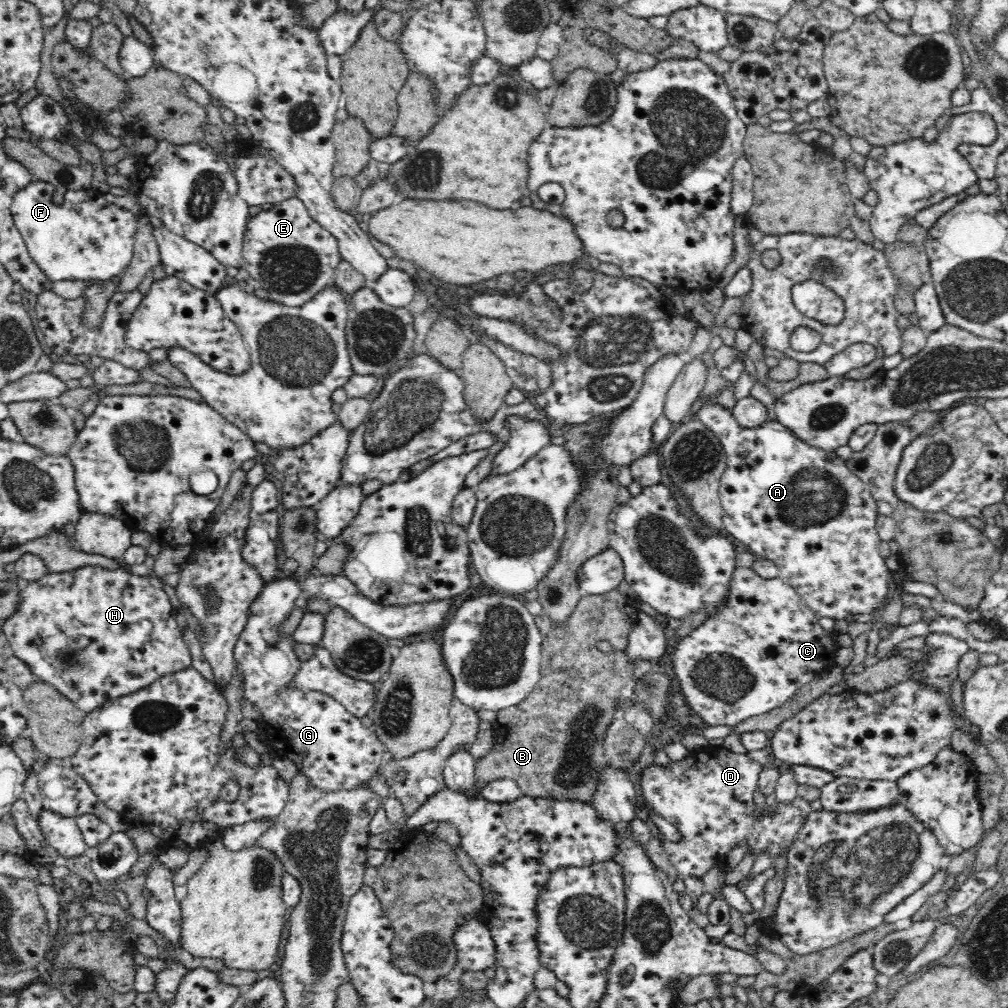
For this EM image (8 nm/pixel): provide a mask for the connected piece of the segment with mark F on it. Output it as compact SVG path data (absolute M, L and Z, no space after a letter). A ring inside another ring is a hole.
M35 180L18 191L10 207L14 224L20 231L28 252L42 272L52 281L108 280L118 277L133 258L135 234L139 218L127 209L98 198L102 192L91 189L67 190L59 193L52 184Z

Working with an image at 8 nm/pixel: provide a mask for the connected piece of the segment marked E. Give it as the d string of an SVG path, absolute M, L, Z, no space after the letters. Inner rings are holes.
M296 196L273 204L268 210L250 217L246 222L243 238L243 264L262 290L268 293L268 300L290 307L302 306L325 286L335 284L335 268L343 260L337 240L321 224L310 216L306 205Z

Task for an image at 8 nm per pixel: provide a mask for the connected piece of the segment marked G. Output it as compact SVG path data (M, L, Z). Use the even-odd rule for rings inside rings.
M286 578L286 580L276 580L272 584L265 585L259 593L258 599L250 604L248 622L234 646L236 663L234 671L238 675L242 675L244 699L254 703L254 707L262 713L262 718L258 722L261 731L254 736L238 732L232 738L232 749L240 757L242 748L246 744L256 742L260 747L268 749L274 756L292 760L298 768L298 773L306 775L308 783L314 785L320 792L354 790L356 787L366 784L376 774L378 768L388 757L387 748L381 740L378 740L376 733L371 728L364 727L360 718L348 712L331 696L317 690L302 690L289 686L302 663L294 651L296 641L292 639L292 636L279 634L279 630L281 624L289 617L291 610L295 608L294 602L301 596L304 596L304 593L299 580Z

